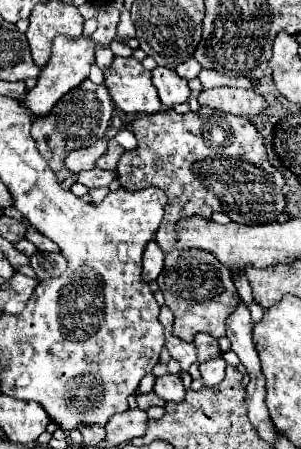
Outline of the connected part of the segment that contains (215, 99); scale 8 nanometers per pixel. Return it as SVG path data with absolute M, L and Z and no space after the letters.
M216 87L204 89L198 95L200 105L208 105L214 109L228 111L232 115L252 117L266 109L266 101L252 89L238 89L238 87Z

